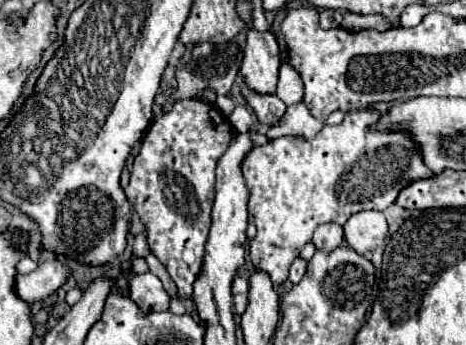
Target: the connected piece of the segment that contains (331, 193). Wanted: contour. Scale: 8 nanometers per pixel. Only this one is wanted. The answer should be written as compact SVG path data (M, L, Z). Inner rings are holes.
M373 107L349 111L339 125L325 125L315 137L277 137L261 147L255 147L245 157L243 175L251 191L249 213L253 213L253 221L257 225L257 235L249 243L249 253L253 265L267 271L275 287L287 279L291 263L297 259L305 243L311 241L313 231L321 223L345 225L345 221L359 211L385 211L395 203L399 191L407 187L407 183L431 179L433 171L423 163L419 143L415 143L411 131L379 131L375 129L375 123L381 117L383 113Z

